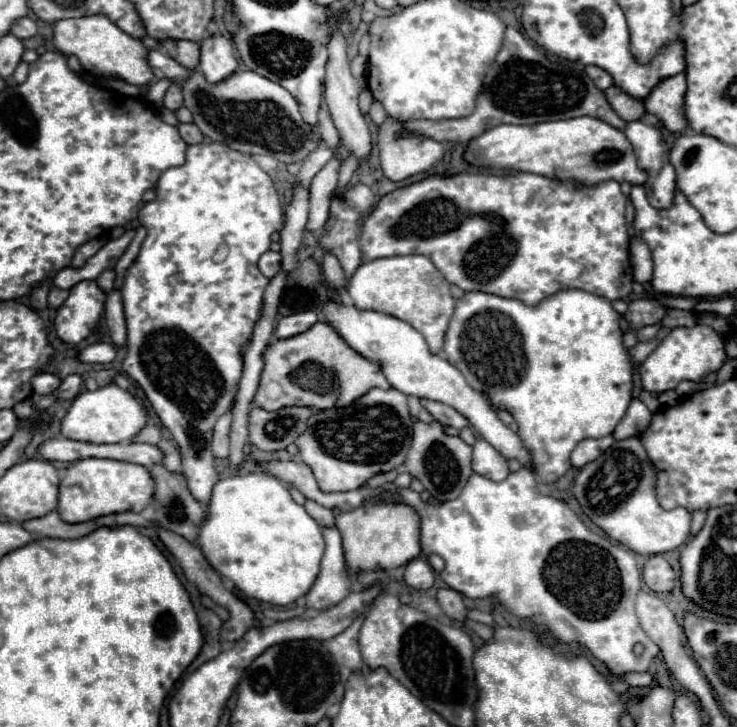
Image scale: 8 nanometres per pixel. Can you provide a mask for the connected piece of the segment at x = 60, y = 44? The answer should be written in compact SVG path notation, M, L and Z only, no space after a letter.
M91 15L81 19L65 19L53 25L55 37L53 45L63 55L75 55L83 69L99 77L117 77L135 87L149 87L153 81L153 71L147 61L147 49L139 39L123 33L111 19L105 15Z

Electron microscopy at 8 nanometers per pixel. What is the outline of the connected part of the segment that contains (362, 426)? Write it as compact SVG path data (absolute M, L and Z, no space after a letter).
M373 389L365 393L357 403L345 407L345 409L329 409L329 411L317 411L313 419L309 419L309 427L301 439L297 439L299 455L301 459L313 469L315 479L321 487L321 491L353 491L363 487L373 475L387 473L391 469L397 469L405 463L409 447L413 439L413 419L409 415L407 395L397 389Z

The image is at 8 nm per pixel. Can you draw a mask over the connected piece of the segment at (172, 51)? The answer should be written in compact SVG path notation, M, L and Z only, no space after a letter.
M165 41L163 49L183 67L195 69L201 59L201 45L195 41Z

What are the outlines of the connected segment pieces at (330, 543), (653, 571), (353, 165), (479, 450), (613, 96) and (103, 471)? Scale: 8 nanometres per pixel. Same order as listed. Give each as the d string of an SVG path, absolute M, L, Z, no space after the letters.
M323 527L325 555L321 561L321 571L305 595L307 609L323 611L337 605L353 587L353 579L345 569L345 557L341 547L341 533L337 527Z
M653 555L643 567L643 581L653 593L671 593L675 585L675 571L661 555Z
M350 155L341 165L339 171L339 186L348 186L353 176L353 171L358 168L358 161L355 156Z
M479 439L473 445L473 471L491 481L503 481L509 475L505 457L485 439Z
M617 85L605 89L605 95L607 95L611 107L617 111L617 115L621 115L621 119L625 119L625 121L635 121L635 119L641 119L643 115L647 115L645 103L641 99L627 95Z
M81 459L73 463L59 483L57 513L67 523L83 523L121 511L143 511L153 499L153 479L143 465L113 459Z

